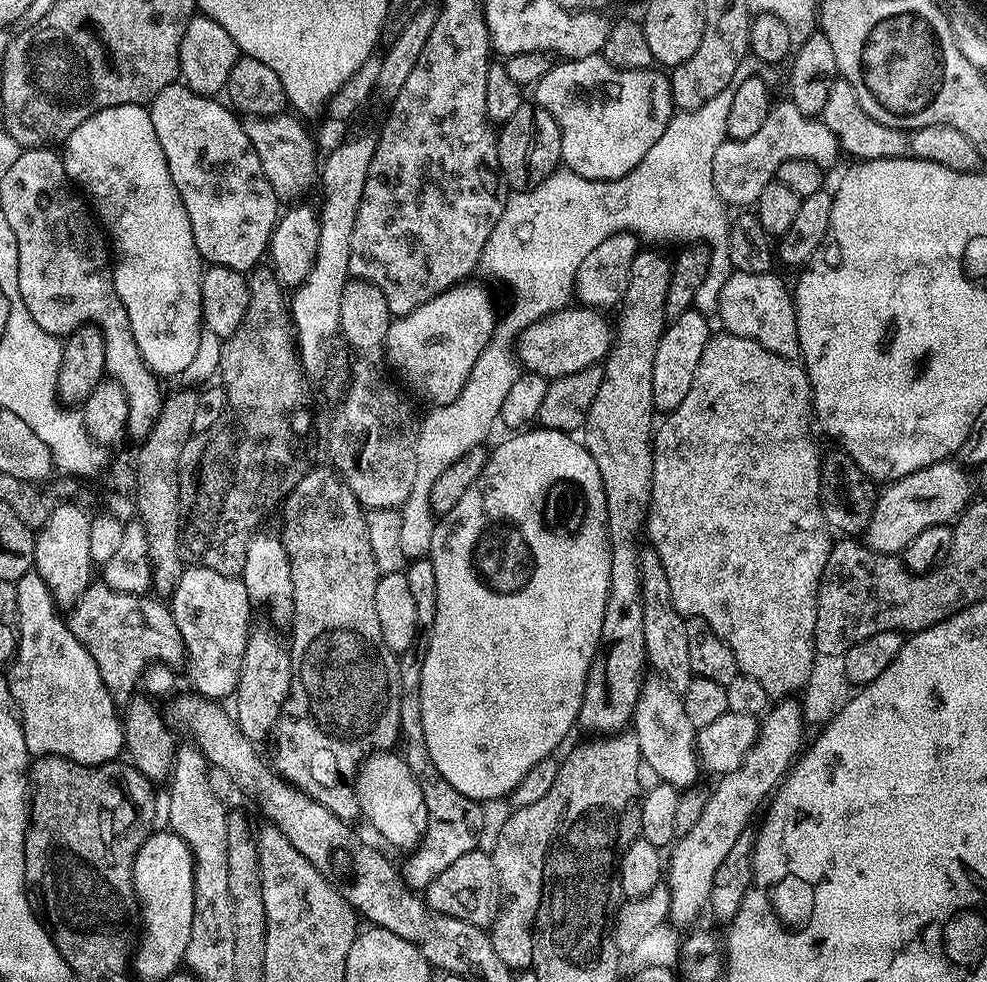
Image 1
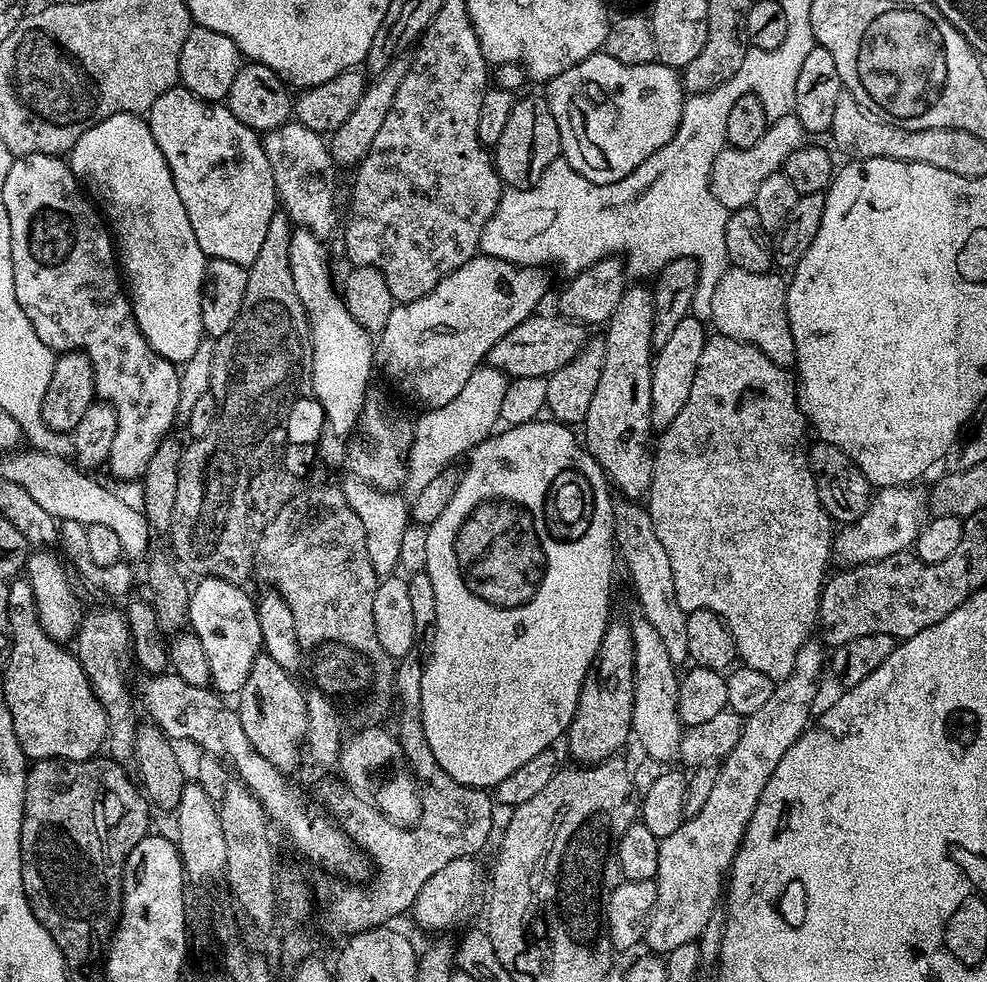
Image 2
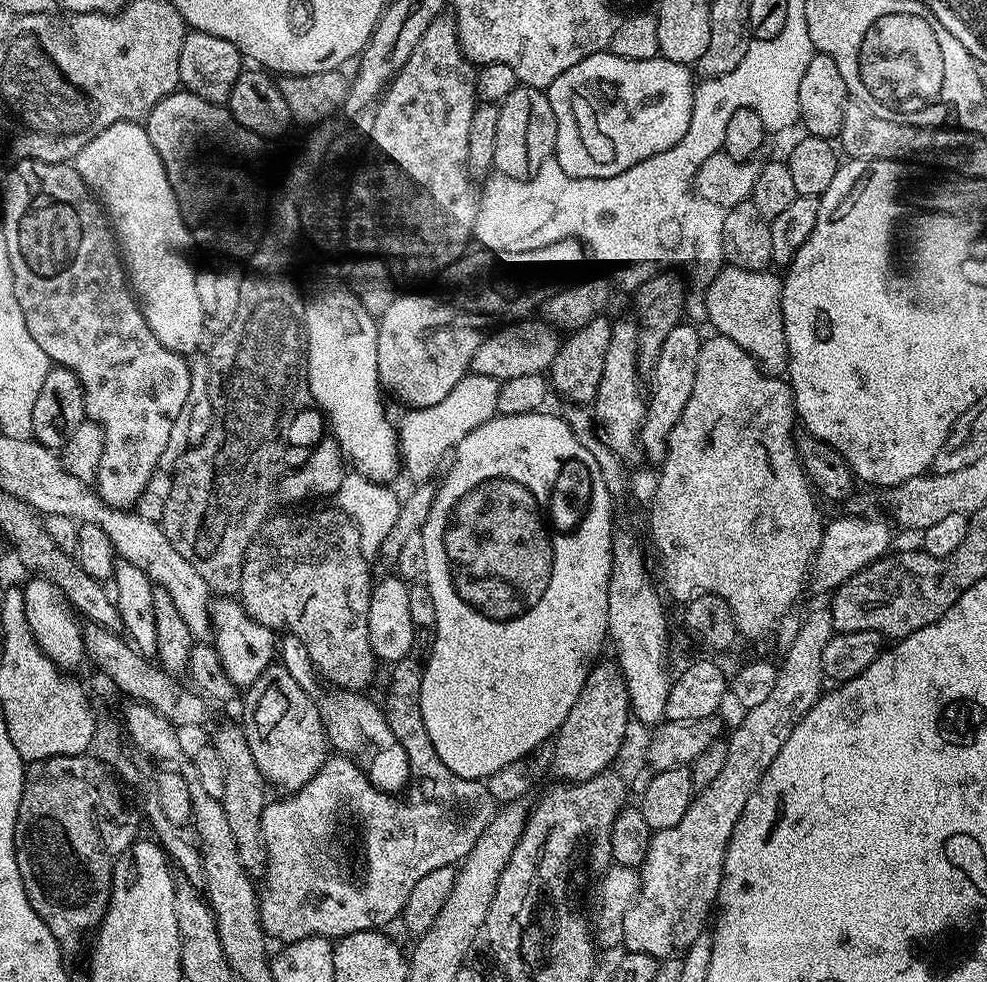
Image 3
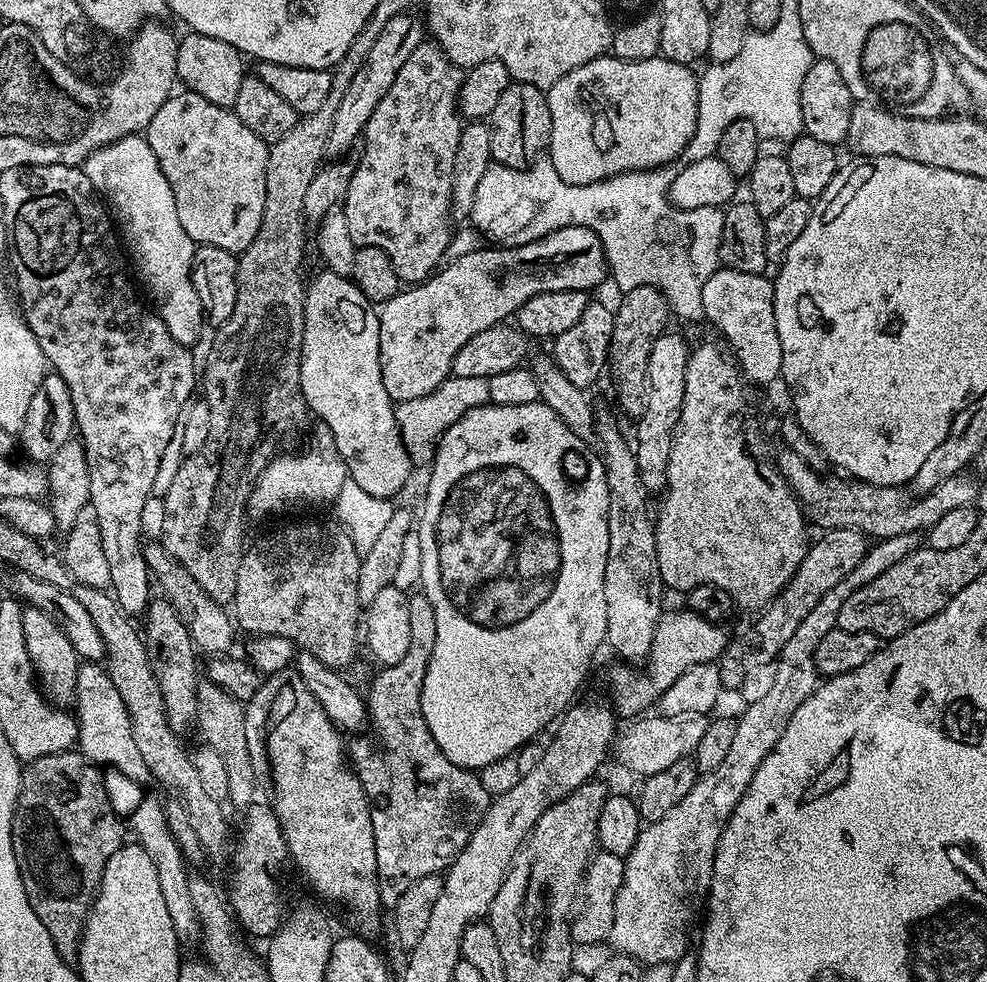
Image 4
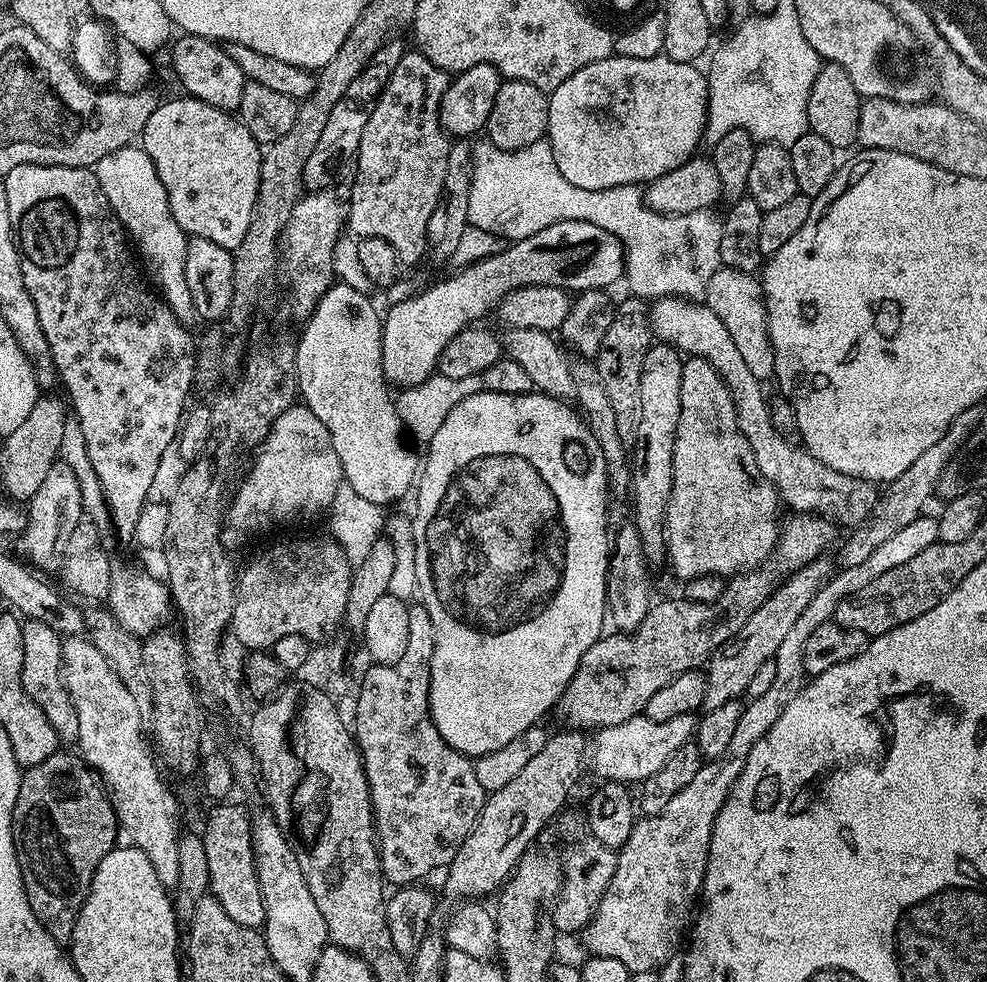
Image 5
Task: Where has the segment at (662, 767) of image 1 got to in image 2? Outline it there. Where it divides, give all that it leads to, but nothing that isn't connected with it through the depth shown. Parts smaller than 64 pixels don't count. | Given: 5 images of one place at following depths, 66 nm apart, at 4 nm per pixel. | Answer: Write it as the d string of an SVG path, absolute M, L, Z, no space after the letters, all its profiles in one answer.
M643 618L633 619L634 638L634 714L632 715L632 736L644 747L652 760L673 760L680 754L682 725L678 718L678 690L680 676L677 663L666 652L657 630Z

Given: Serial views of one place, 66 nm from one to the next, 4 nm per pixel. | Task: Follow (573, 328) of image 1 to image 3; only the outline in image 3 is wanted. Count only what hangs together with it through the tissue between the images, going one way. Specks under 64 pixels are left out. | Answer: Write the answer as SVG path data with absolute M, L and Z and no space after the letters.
M520 318L500 326L497 332L489 331L474 349L470 371L498 381L519 378L525 374L547 373L554 358L560 353L561 333L543 319L528 319L532 318Z

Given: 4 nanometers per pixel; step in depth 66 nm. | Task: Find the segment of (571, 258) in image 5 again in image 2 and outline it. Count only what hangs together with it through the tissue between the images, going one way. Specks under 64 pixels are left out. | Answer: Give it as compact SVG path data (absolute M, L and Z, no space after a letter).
M477 254L471 260L467 260L462 266L458 266L458 270L451 272L446 278L442 278L442 282L438 282L438 286L434 286L434 290L430 290L430 294L426 294L422 298L418 298L409 304L397 303L393 307L390 318L386 318L386 326L378 333L378 339L374 344L374 364L377 369L384 371L384 376L388 380L392 380L392 384L404 396L409 396L416 404L421 404L421 409L441 408L446 406L446 402L454 402L454 398L458 398L458 393L462 391L462 386L466 386L470 374L474 374L476 368L481 367L487 361L488 352L492 348L494 342L498 342L498 338L502 338L510 330L514 330L514 326L518 326L527 316L533 315L537 311L536 308L540 304L540 299L548 292L548 276L543 267L540 266L521 266L512 264L508 260L499 260L493 256L485 256Z

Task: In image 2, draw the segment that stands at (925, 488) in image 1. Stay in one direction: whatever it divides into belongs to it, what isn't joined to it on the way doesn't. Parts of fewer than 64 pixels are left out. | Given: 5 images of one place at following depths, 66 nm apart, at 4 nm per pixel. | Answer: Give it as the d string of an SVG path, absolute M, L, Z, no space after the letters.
M905 486L903 488L882 488L873 495L868 512L862 514L853 524L845 524L835 533L832 542L832 556L841 560L841 565L855 566L869 564L882 558L890 558L890 554L907 552L915 545L916 536L920 532L920 525L925 523L926 515L930 508L930 496L920 486Z

